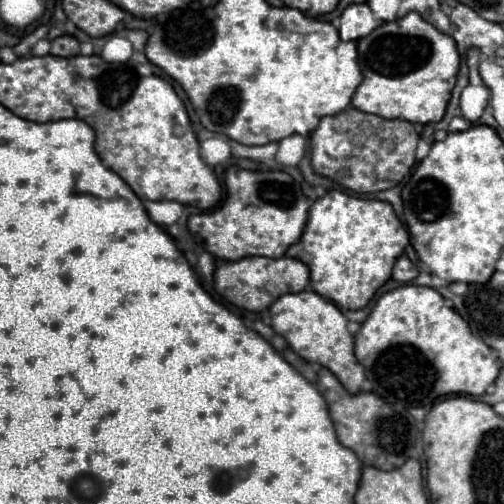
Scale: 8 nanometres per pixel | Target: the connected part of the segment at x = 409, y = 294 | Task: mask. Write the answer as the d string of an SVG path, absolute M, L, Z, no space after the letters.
M402 285L384 293L354 335L354 343L356 359L364 365L366 379L374 385L374 393L390 405L402 401L406 407L420 407L430 405L436 397L452 393L482 395L500 371L496 351L490 349L480 337L472 335L468 323L452 307L448 307L444 297L432 287Z

